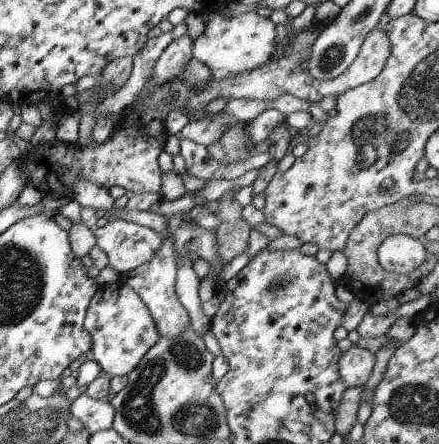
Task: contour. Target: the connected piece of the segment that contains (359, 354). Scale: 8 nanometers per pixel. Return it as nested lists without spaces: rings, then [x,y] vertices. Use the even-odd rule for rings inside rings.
[[[352,345],[340,354],[338,359],[338,377],[347,387],[360,387],[368,381],[375,363],[374,354],[362,347]]]

